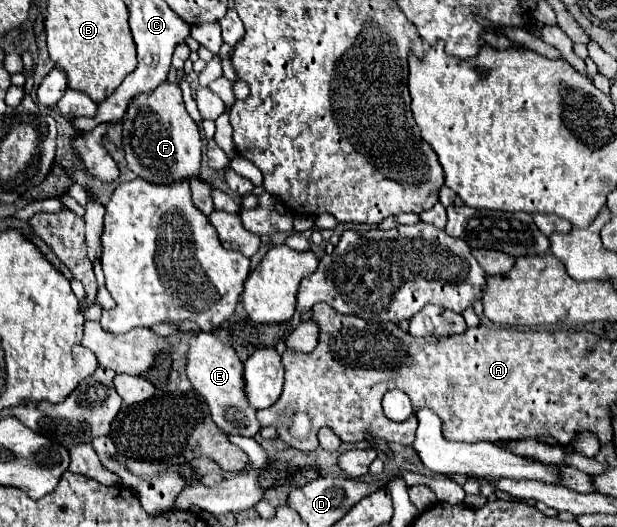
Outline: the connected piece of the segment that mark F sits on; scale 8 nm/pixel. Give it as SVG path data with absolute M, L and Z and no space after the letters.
M163 82L155 94L135 98L123 116L123 150L129 170L151 184L173 184L177 180L201 178L201 134L185 110L177 84Z

